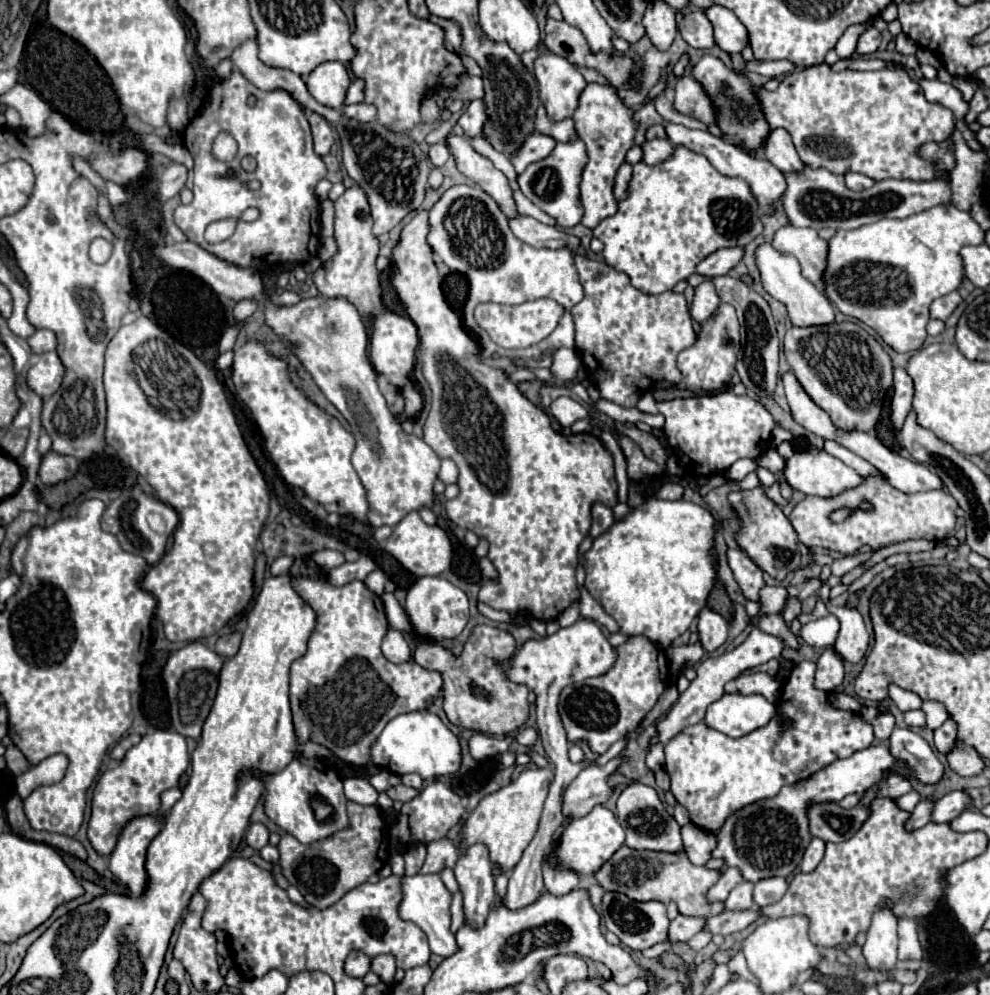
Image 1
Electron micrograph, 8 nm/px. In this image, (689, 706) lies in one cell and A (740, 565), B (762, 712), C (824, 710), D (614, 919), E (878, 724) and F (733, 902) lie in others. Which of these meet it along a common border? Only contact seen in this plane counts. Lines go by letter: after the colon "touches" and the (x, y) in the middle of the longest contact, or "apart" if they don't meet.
A: apart
B: touches (712, 703)
C: touches (682, 731)
D: apart
E: apart
F: apart

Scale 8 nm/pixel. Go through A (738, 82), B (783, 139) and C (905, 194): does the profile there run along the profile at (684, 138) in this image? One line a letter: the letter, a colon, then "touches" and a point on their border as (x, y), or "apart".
A: touches (730, 142)
B: touches (773, 165)
C: touches (785, 186)

